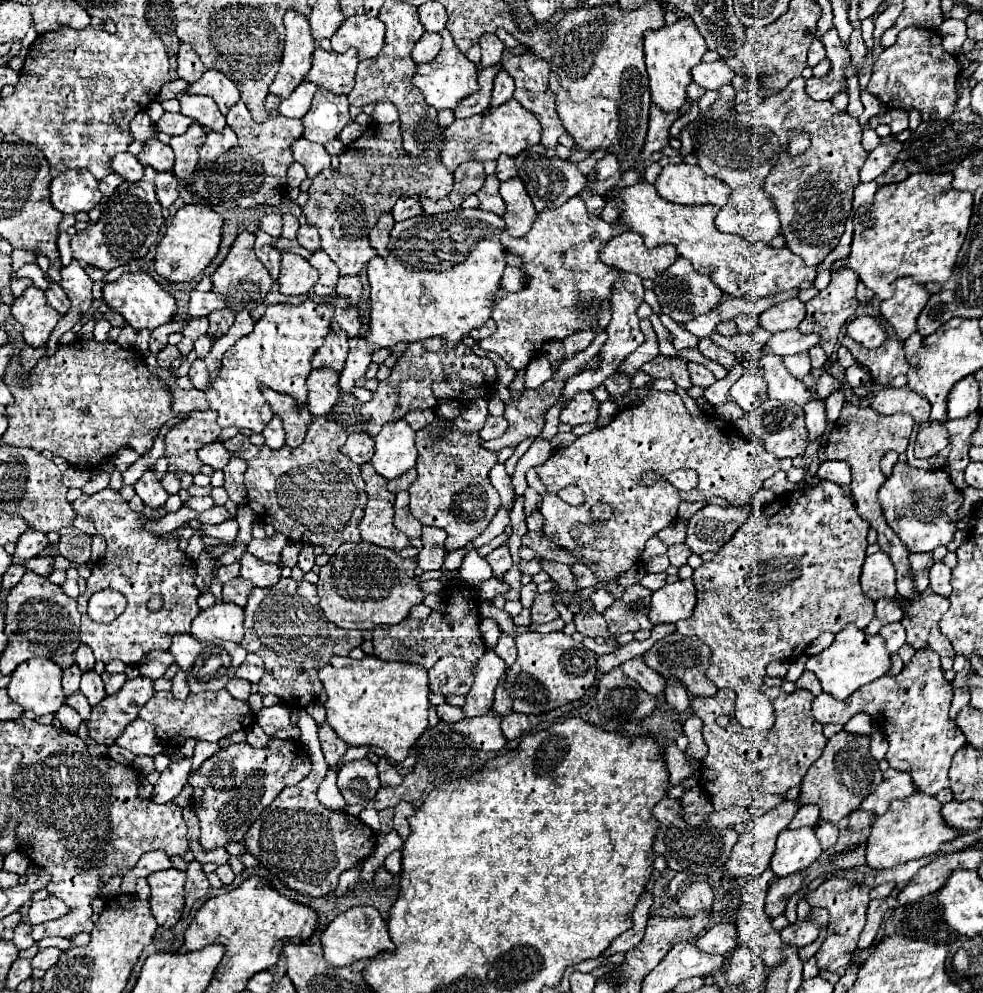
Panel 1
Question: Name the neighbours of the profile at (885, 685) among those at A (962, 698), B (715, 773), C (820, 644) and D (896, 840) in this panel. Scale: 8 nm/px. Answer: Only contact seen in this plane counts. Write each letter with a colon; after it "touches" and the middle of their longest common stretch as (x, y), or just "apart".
A: touches (950, 706)
B: touches (813, 714)
C: apart
D: touches (927, 794)

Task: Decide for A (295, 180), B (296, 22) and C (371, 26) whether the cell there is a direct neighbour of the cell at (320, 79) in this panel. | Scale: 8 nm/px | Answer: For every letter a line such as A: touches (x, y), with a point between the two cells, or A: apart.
A: apart
B: touches (311, 63)
C: touches (347, 50)

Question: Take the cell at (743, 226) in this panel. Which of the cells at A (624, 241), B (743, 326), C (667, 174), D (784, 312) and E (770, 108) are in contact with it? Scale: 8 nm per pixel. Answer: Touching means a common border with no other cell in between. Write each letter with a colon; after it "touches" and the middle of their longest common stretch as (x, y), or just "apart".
A: apart
B: apart
C: touches (719, 180)
D: apart
E: touches (764, 187)

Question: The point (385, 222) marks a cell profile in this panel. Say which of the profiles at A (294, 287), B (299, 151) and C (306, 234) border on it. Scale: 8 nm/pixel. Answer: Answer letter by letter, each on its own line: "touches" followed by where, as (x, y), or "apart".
A: apart
B: apart
C: apart

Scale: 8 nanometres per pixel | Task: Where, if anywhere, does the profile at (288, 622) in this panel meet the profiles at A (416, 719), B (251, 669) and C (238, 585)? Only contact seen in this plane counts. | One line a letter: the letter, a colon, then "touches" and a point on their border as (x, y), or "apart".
A: touches (323, 666)
B: touches (261, 660)
C: touches (247, 597)

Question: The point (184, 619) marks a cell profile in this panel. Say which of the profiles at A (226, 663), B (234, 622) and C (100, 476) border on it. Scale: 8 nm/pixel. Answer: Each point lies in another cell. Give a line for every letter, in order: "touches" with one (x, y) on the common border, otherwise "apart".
A: touches (176, 634)
B: touches (192, 620)
C: touches (95, 492)

